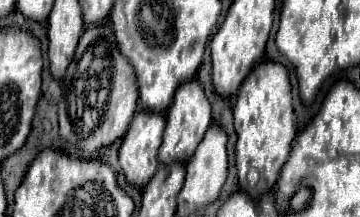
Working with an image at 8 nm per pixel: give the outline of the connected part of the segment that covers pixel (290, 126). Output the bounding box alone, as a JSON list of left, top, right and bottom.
[234,62,296,198]

